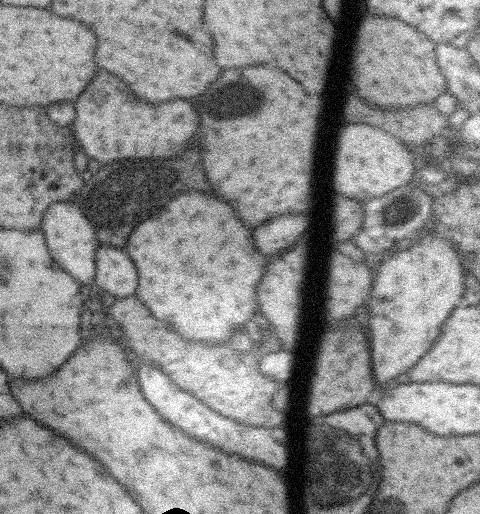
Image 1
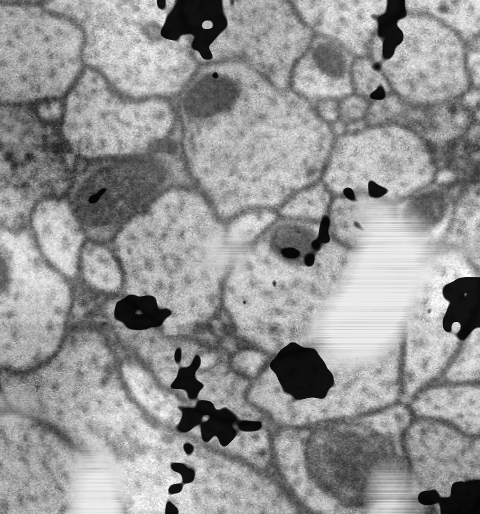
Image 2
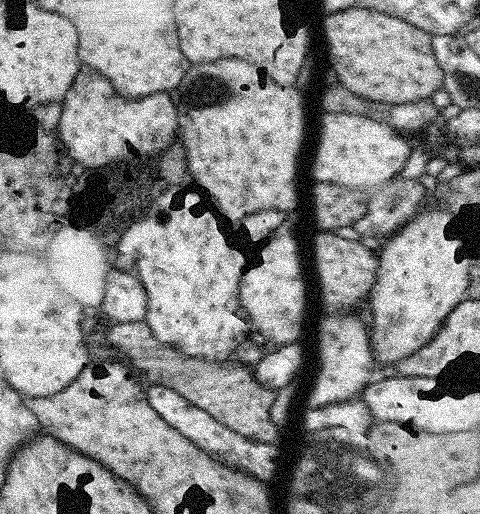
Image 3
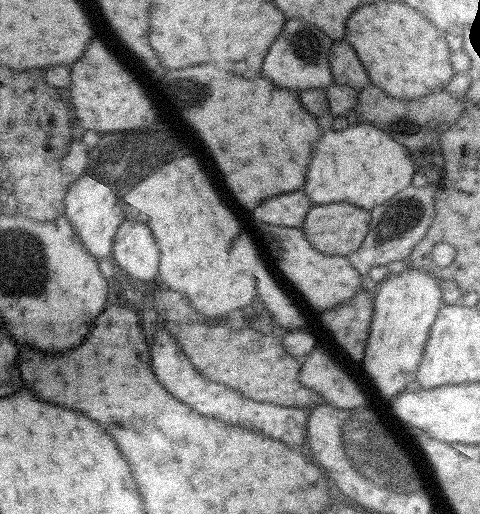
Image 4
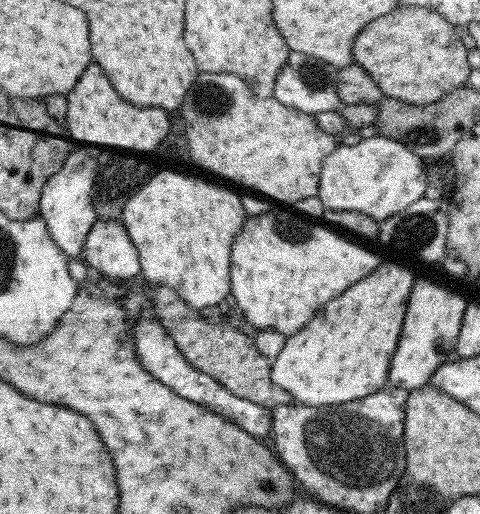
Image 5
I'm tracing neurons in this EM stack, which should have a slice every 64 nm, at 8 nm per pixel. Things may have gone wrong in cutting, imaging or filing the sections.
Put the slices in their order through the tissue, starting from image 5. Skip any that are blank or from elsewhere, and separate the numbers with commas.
5, 4, 2, 1, 3

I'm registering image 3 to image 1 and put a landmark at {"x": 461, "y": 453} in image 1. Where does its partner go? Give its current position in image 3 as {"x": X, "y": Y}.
{"x": 458, "y": 448}

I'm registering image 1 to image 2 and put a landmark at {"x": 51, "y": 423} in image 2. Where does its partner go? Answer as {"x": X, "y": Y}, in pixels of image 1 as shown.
{"x": 65, "y": 424}

